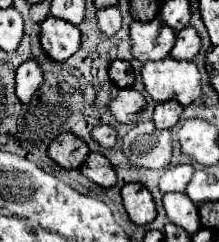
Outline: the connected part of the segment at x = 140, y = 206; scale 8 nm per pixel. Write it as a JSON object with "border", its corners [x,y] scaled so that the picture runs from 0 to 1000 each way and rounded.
{"border":[[[580,756],[553,781],[553,814],[562,814],[562,847],[571,847],[580,888],[616,930],[671,930],[708,905],[708,888],[717,888],[708,839],[653,764]]]}

